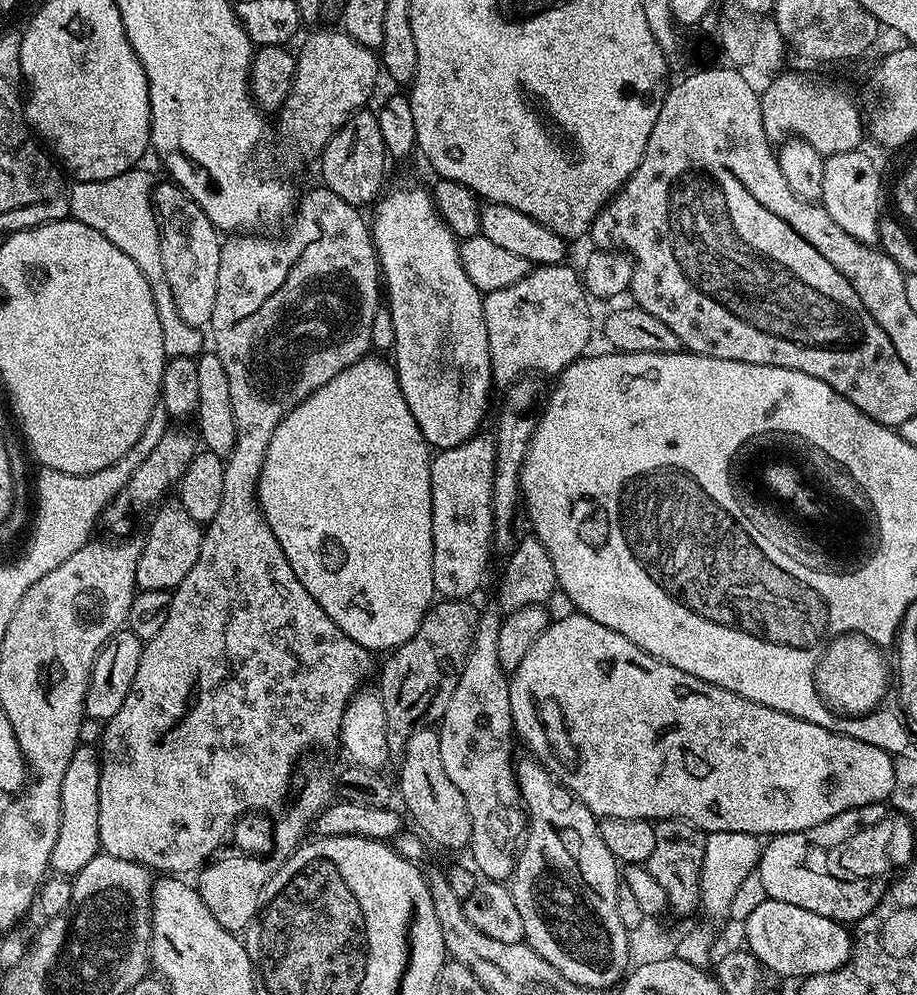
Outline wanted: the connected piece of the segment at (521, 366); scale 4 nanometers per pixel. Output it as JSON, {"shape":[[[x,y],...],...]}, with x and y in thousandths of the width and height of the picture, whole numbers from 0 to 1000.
{"shape":[[[618,264],[581,268],[567,283],[561,283],[561,287],[552,287],[552,291],[539,291],[528,297],[530,340],[538,387],[553,388],[567,378],[577,376],[605,379],[642,353],[641,345],[646,342],[647,307],[641,294],[637,292],[631,272],[627,268],[619,268]]]}

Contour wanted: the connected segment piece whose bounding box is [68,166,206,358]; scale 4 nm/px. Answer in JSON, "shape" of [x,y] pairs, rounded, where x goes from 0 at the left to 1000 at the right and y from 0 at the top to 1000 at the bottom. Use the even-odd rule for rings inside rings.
{"shape":[[[157,167],[137,171],[133,175],[124,175],[124,179],[110,181],[88,181],[80,184],[74,191],[74,211],[77,220],[89,223],[89,227],[98,227],[98,231],[107,231],[111,239],[124,243],[150,271],[155,271],[155,279],[164,283],[164,295],[168,295],[168,312],[172,312],[172,325],[177,327],[177,352],[183,360],[214,360],[224,353],[225,338],[219,331],[207,328],[207,324],[198,324],[198,316],[194,316],[194,308],[190,305],[190,294],[185,292],[185,283],[181,279],[181,271],[177,264],[177,243],[172,235],[172,223],[166,206],[168,180]]]}

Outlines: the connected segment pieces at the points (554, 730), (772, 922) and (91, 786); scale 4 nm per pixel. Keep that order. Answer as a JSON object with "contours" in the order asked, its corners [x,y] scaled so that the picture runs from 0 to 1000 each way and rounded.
{"contours":[[[[627,617],[613,624],[599,626],[587,645],[582,645],[578,653],[574,653],[574,661],[569,661],[562,675],[557,676],[554,701],[558,730],[566,747],[568,744],[580,755],[577,757],[588,764],[589,769],[619,795],[626,797],[652,822],[700,822],[712,826],[747,824],[768,838],[783,834],[805,834],[826,842],[841,842],[851,840],[854,836],[869,836],[883,830],[892,830],[923,814],[931,814],[945,808],[963,808],[975,794],[977,764],[974,757],[957,750],[949,750],[949,746],[936,746],[936,742],[919,740],[917,736],[907,736],[888,726],[853,718],[853,714],[818,706],[774,685],[766,685],[766,681],[757,681],[757,677],[748,677],[748,673],[739,673],[713,661],[702,652],[691,649],[687,641],[665,633],[665,629],[656,629],[656,625],[648,625],[648,621],[642,619]]],[[[836,903],[820,913],[820,918],[811,925],[811,941],[816,944],[815,956],[824,960],[827,967],[832,969],[839,978],[847,977],[851,981],[872,981],[880,983],[913,977],[929,962],[930,938],[925,937],[919,928],[905,923],[896,923],[896,919],[883,919],[883,915],[875,915],[870,911],[860,911],[857,907],[848,907]]],[[[88,748],[72,770],[72,782],[68,782],[65,803],[65,833],[63,846],[57,855],[56,871],[65,878],[82,878],[109,856],[107,842],[107,790],[109,789],[109,761],[99,748]]]]}

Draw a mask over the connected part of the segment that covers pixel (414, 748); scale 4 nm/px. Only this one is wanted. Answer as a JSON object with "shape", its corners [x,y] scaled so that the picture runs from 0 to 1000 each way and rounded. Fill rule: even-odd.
{"shape":[[[471,730],[455,731],[454,735],[447,738],[447,742],[439,745],[438,752],[441,761],[436,764],[434,800],[435,803],[436,800],[441,803],[450,826],[455,828],[453,831],[468,845],[471,843],[484,852],[509,853],[515,847],[513,814],[508,814],[508,802],[504,802],[504,794],[499,794],[495,786],[491,786],[486,779],[486,770],[482,770],[479,735]]]}

